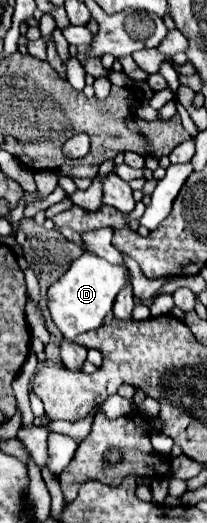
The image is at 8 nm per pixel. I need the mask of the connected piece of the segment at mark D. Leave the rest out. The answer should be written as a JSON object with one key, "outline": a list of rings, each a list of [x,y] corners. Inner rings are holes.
{"outline":[[[84,252],[72,262],[68,272],[60,276],[52,288],[48,288],[48,310],[54,324],[64,338],[76,338],[78,334],[96,330],[102,326],[104,316],[112,310],[118,292],[130,282],[130,270],[126,264],[110,264],[108,260]]]}

